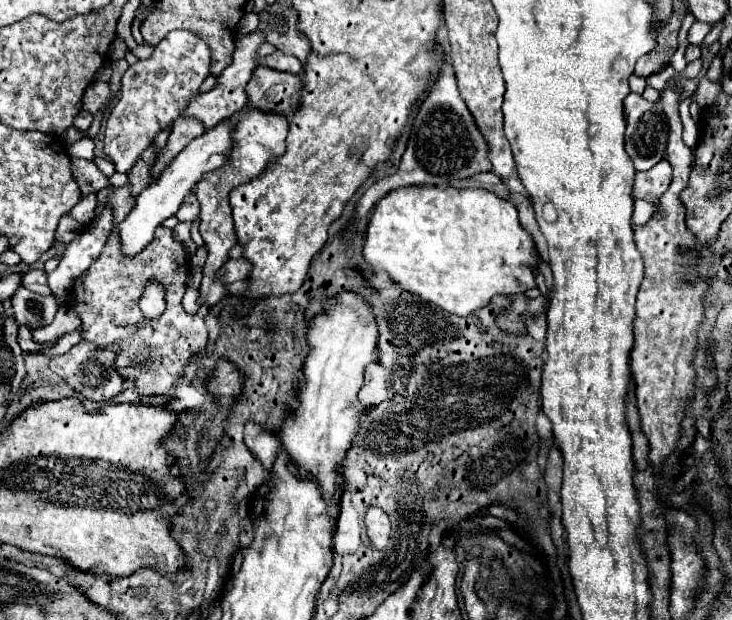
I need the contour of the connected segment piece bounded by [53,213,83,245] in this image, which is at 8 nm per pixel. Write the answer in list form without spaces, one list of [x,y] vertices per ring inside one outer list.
[[[65,213],[65,215],[61,217],[61,221],[59,221],[59,225],[57,225],[57,235],[55,235],[55,243],[53,243],[53,245],[73,241],[73,239],[79,235],[81,229],[83,229],[83,227],[81,227],[69,213]]]

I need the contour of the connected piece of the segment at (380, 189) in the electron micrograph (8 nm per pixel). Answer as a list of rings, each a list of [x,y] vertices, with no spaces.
[[[443,63],[437,79],[433,81],[433,85],[429,89],[429,95],[419,105],[419,111],[413,119],[409,143],[401,157],[401,165],[399,165],[397,173],[367,187],[355,205],[355,209],[357,209],[355,213],[369,215],[369,211],[381,197],[385,197],[389,191],[405,187],[405,185],[443,185],[445,181],[469,179],[477,173],[491,171],[491,163],[489,163],[487,155],[489,155],[487,141],[481,135],[473,115],[469,113],[465,101],[461,99],[461,95],[457,91],[453,67],[449,63]]]

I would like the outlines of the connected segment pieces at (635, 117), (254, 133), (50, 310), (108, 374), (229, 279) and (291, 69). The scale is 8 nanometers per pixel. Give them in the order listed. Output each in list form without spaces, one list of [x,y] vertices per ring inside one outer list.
[[[629,93],[623,101],[623,111],[625,111],[625,121],[627,121],[627,131],[625,131],[625,151],[633,159],[637,171],[647,171],[653,165],[657,165],[663,159],[665,147],[667,147],[667,137],[669,137],[669,125],[667,117],[663,111],[657,109],[655,103],[645,101],[637,93]]]
[[[245,107],[243,113],[235,119],[233,125],[233,149],[229,159],[223,167],[205,173],[201,181],[197,183],[197,201],[201,205],[201,237],[205,241],[205,247],[209,251],[207,261],[203,265],[203,283],[201,283],[201,301],[205,307],[215,305],[225,295],[223,283],[215,281],[215,271],[229,259],[229,249],[237,243],[235,231],[233,231],[233,217],[231,217],[231,205],[229,205],[229,193],[233,187],[261,175],[267,167],[267,163],[275,157],[281,157],[285,153],[285,137],[287,137],[287,117],[279,113],[267,113],[259,111],[255,107]]]
[[[23,287],[13,295],[13,319],[17,325],[25,325],[31,331],[49,325],[57,309],[55,297],[39,297],[39,293],[31,293]]]
[[[81,341],[69,353],[51,359],[51,371],[57,373],[69,387],[79,391],[83,397],[103,403],[123,391],[123,377],[117,373],[115,367],[117,353],[119,353],[119,345],[115,343],[109,347],[99,347],[99,345],[91,345],[91,341]]]
[[[229,259],[229,261],[221,267],[217,279],[223,281],[223,283],[235,283],[235,281],[247,279],[249,273],[251,273],[249,261],[245,261],[245,259]]]
[[[279,51],[267,55],[265,61],[267,61],[267,67],[277,69],[277,71],[287,71],[287,73],[293,73],[293,75],[303,71],[303,65],[301,65],[301,61],[297,57],[285,55],[285,53],[279,53]]]

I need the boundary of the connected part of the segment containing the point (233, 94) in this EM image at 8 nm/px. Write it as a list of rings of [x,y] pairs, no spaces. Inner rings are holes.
[[[255,31],[253,35],[245,35],[245,37],[239,35],[237,41],[235,41],[233,63],[217,77],[217,83],[215,83],[215,87],[213,87],[211,91],[207,91],[207,93],[197,93],[197,95],[189,101],[191,105],[185,107],[183,117],[195,117],[195,119],[203,121],[203,127],[205,127],[205,129],[213,129],[213,127],[219,125],[221,121],[225,121],[225,119],[229,119],[231,115],[235,115],[237,111],[241,111],[241,109],[247,105],[245,85],[247,85],[247,81],[251,79],[253,69],[259,65],[255,51],[259,49],[261,43],[265,43],[265,37],[263,37],[259,31]]]

